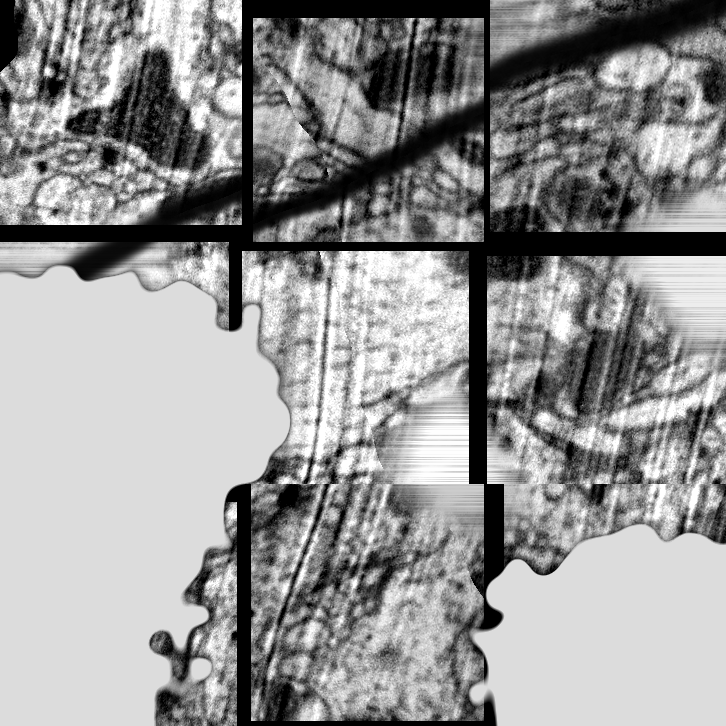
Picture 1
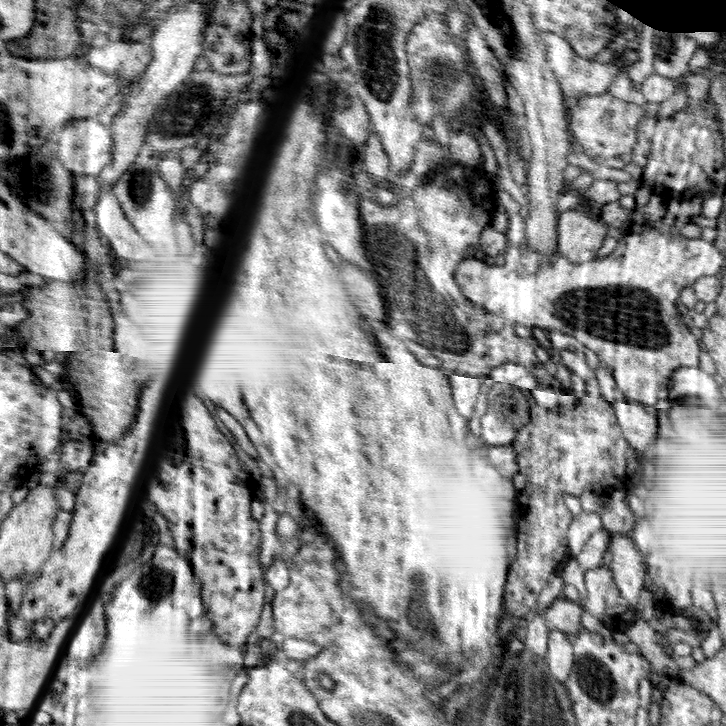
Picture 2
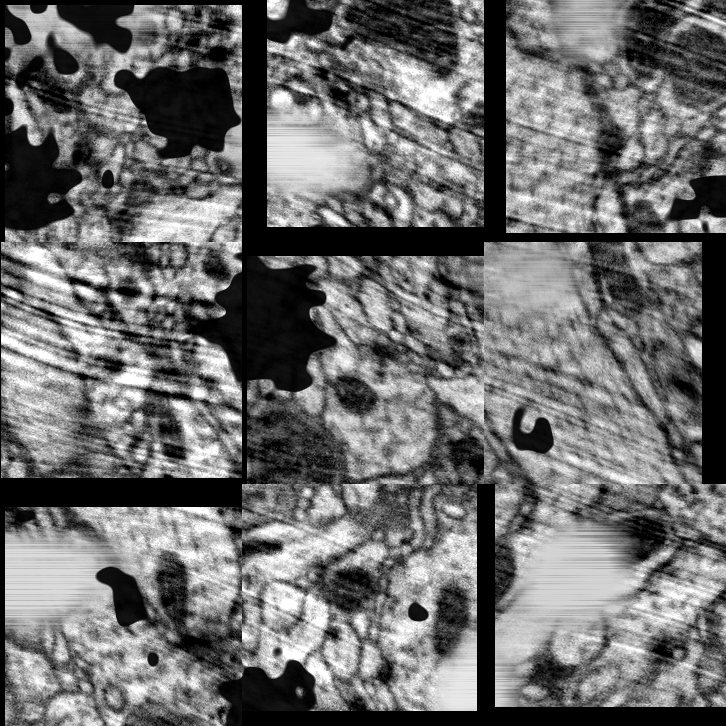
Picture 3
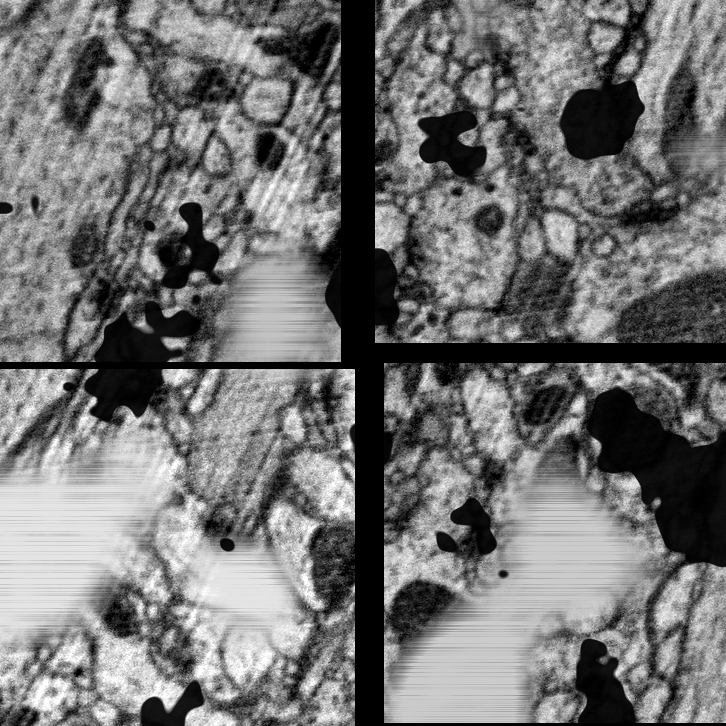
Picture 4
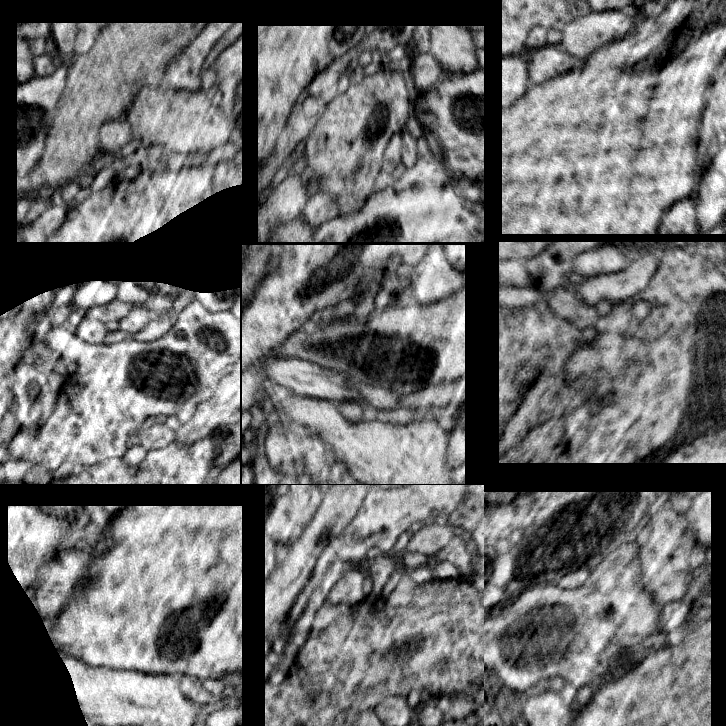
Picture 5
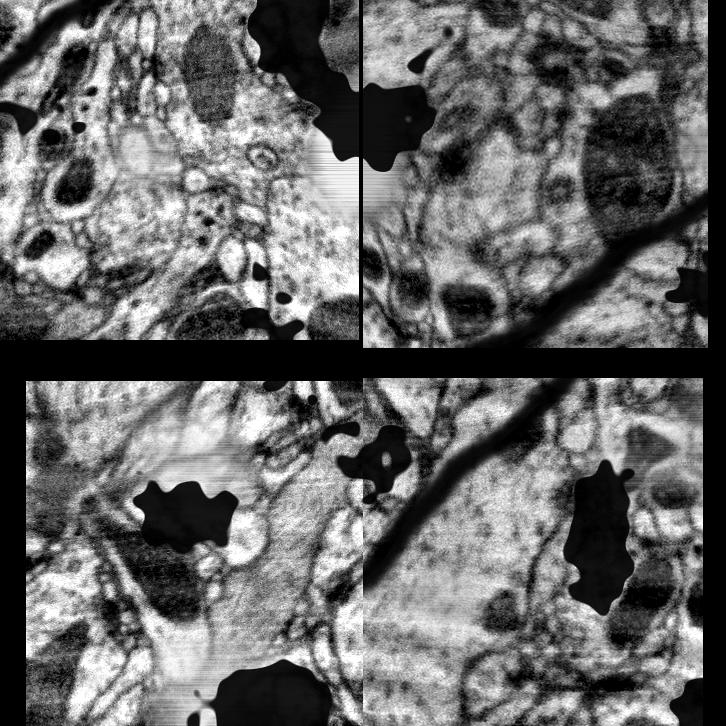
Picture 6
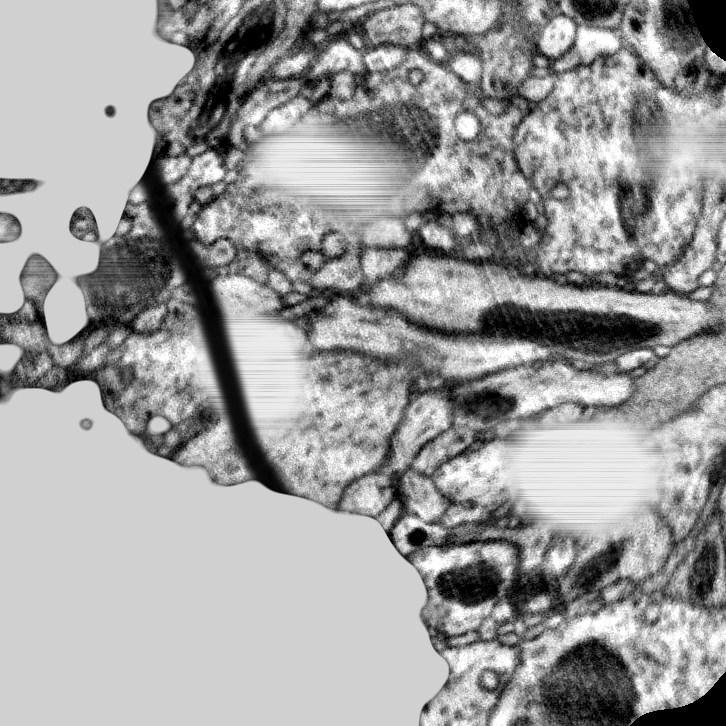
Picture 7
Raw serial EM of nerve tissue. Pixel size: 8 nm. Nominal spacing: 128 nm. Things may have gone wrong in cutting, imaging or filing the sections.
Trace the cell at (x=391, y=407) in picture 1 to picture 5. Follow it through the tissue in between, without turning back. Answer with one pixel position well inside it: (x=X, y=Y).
(x=582, y=35)

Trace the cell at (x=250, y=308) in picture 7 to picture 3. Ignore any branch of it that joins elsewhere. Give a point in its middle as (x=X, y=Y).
(x=278, y=10)

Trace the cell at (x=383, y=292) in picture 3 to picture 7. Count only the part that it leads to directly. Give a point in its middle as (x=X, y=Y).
(x=398, y=24)

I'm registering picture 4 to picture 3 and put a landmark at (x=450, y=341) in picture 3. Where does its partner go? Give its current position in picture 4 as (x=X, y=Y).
(x=393, y=160)

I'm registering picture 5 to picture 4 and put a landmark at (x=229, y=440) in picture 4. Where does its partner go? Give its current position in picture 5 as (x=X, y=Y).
(x=118, y=72)

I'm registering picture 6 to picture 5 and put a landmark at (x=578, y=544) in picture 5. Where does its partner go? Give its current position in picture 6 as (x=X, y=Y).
(x=651, y=165)

